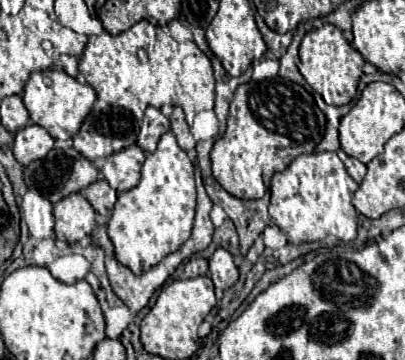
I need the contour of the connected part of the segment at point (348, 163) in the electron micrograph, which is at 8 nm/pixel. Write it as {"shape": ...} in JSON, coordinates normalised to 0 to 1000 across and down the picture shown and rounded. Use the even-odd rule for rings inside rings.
{"shape":[[[837,417],[837,433],[847,439],[847,456],[852,456],[852,467],[857,467],[857,478],[862,478],[862,489],[886,511],[886,506],[896,506],[896,494],[901,494],[901,478],[906,478],[906,461],[896,456],[896,450],[886,450],[881,439],[867,439],[867,433],[852,433],[842,417]]]}

